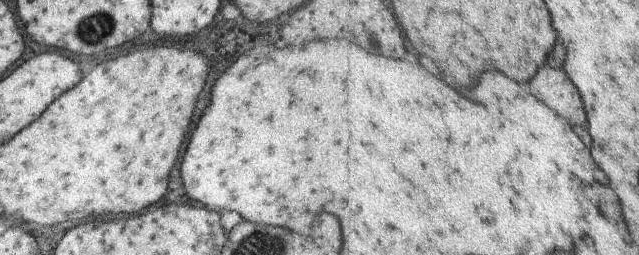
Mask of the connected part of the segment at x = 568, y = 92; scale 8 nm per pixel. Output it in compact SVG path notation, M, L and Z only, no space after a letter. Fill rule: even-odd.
M548 65L542 67L530 89L538 99L544 99L544 103L560 111L560 115L572 119L572 125L588 125L580 91L564 71L552 69Z

